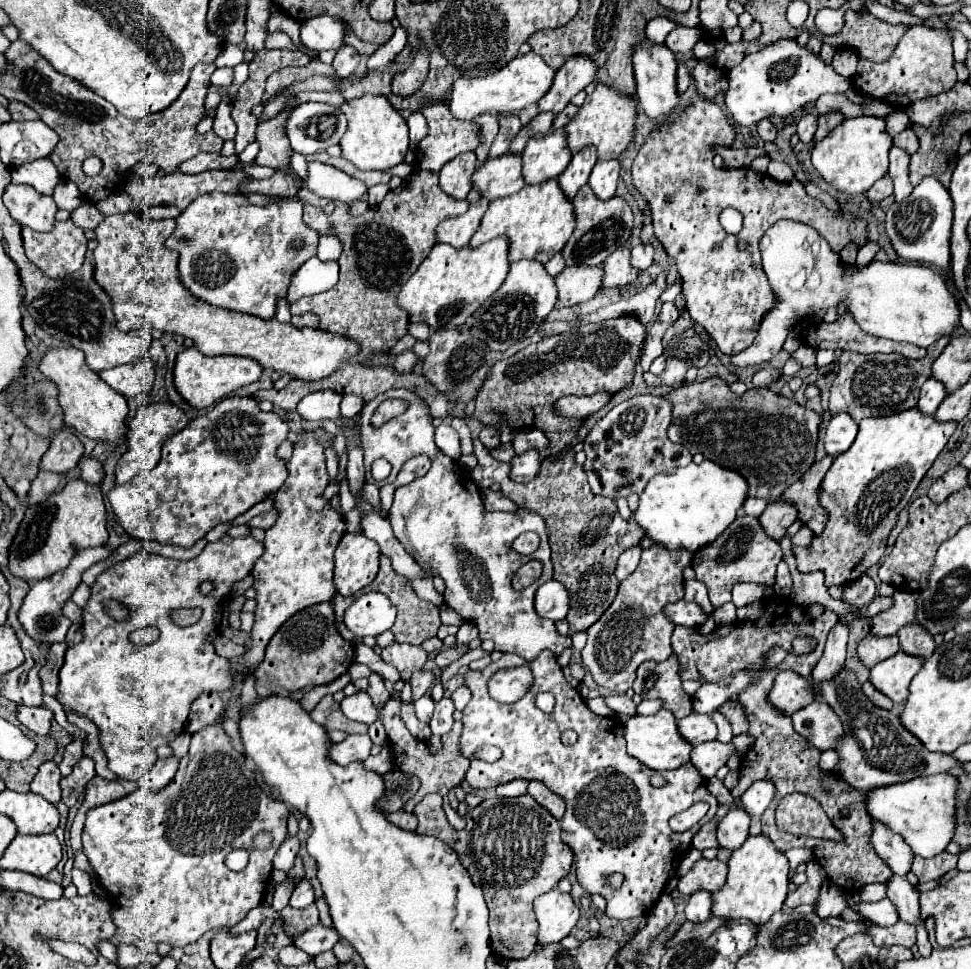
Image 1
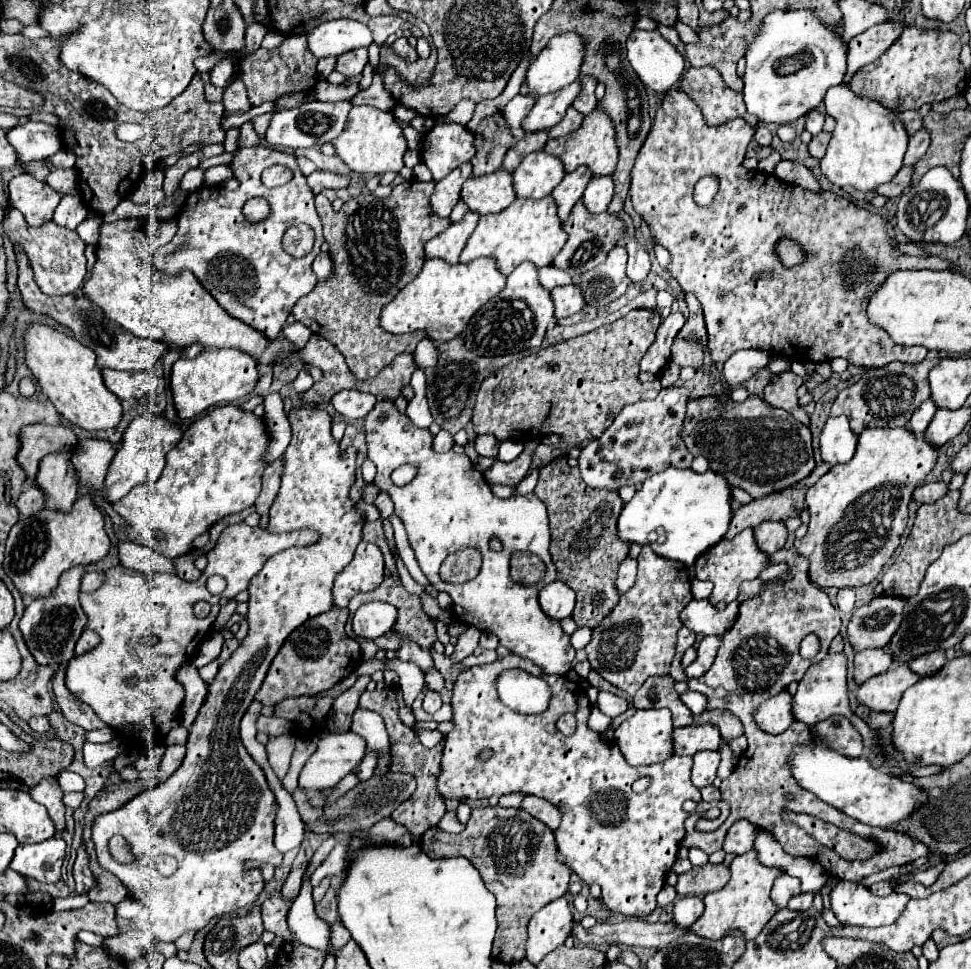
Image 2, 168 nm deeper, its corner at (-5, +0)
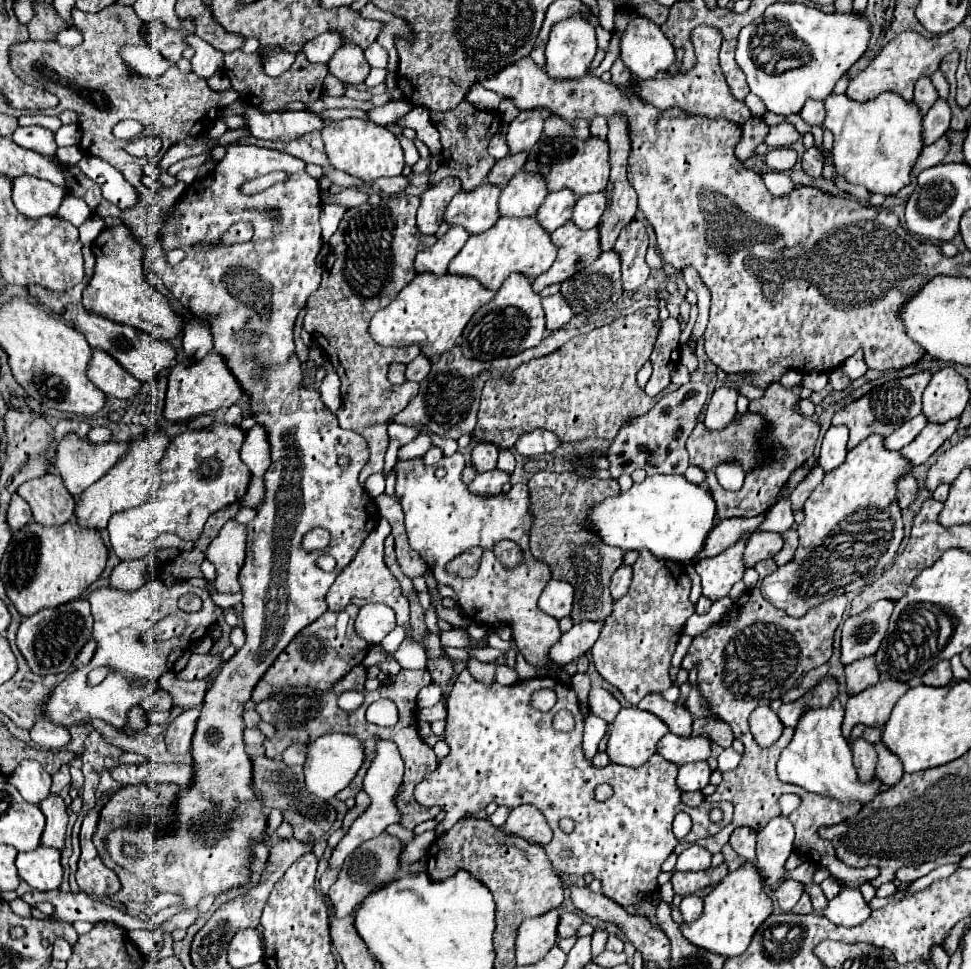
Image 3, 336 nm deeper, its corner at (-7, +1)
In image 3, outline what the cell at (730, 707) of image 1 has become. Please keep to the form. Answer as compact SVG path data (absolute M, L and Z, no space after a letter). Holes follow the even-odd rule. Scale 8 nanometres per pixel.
M696 718L692 736L706 736L710 742L714 742L714 744L718 744L722 748L730 748L732 742L734 742L730 726L726 722L722 722L722 720Z

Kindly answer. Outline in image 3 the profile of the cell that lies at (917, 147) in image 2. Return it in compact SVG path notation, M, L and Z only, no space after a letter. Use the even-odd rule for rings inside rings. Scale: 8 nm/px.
M938 98L924 116L924 144L932 144L950 128L950 106Z

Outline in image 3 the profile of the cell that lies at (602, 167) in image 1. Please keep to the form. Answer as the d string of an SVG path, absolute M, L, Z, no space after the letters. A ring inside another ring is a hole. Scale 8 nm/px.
M596 192L596 194L590 194L590 196L582 196L576 202L576 206L574 206L572 222L580 230L596 228L600 216L604 212L604 208L606 208L606 196L604 196L604 192Z

